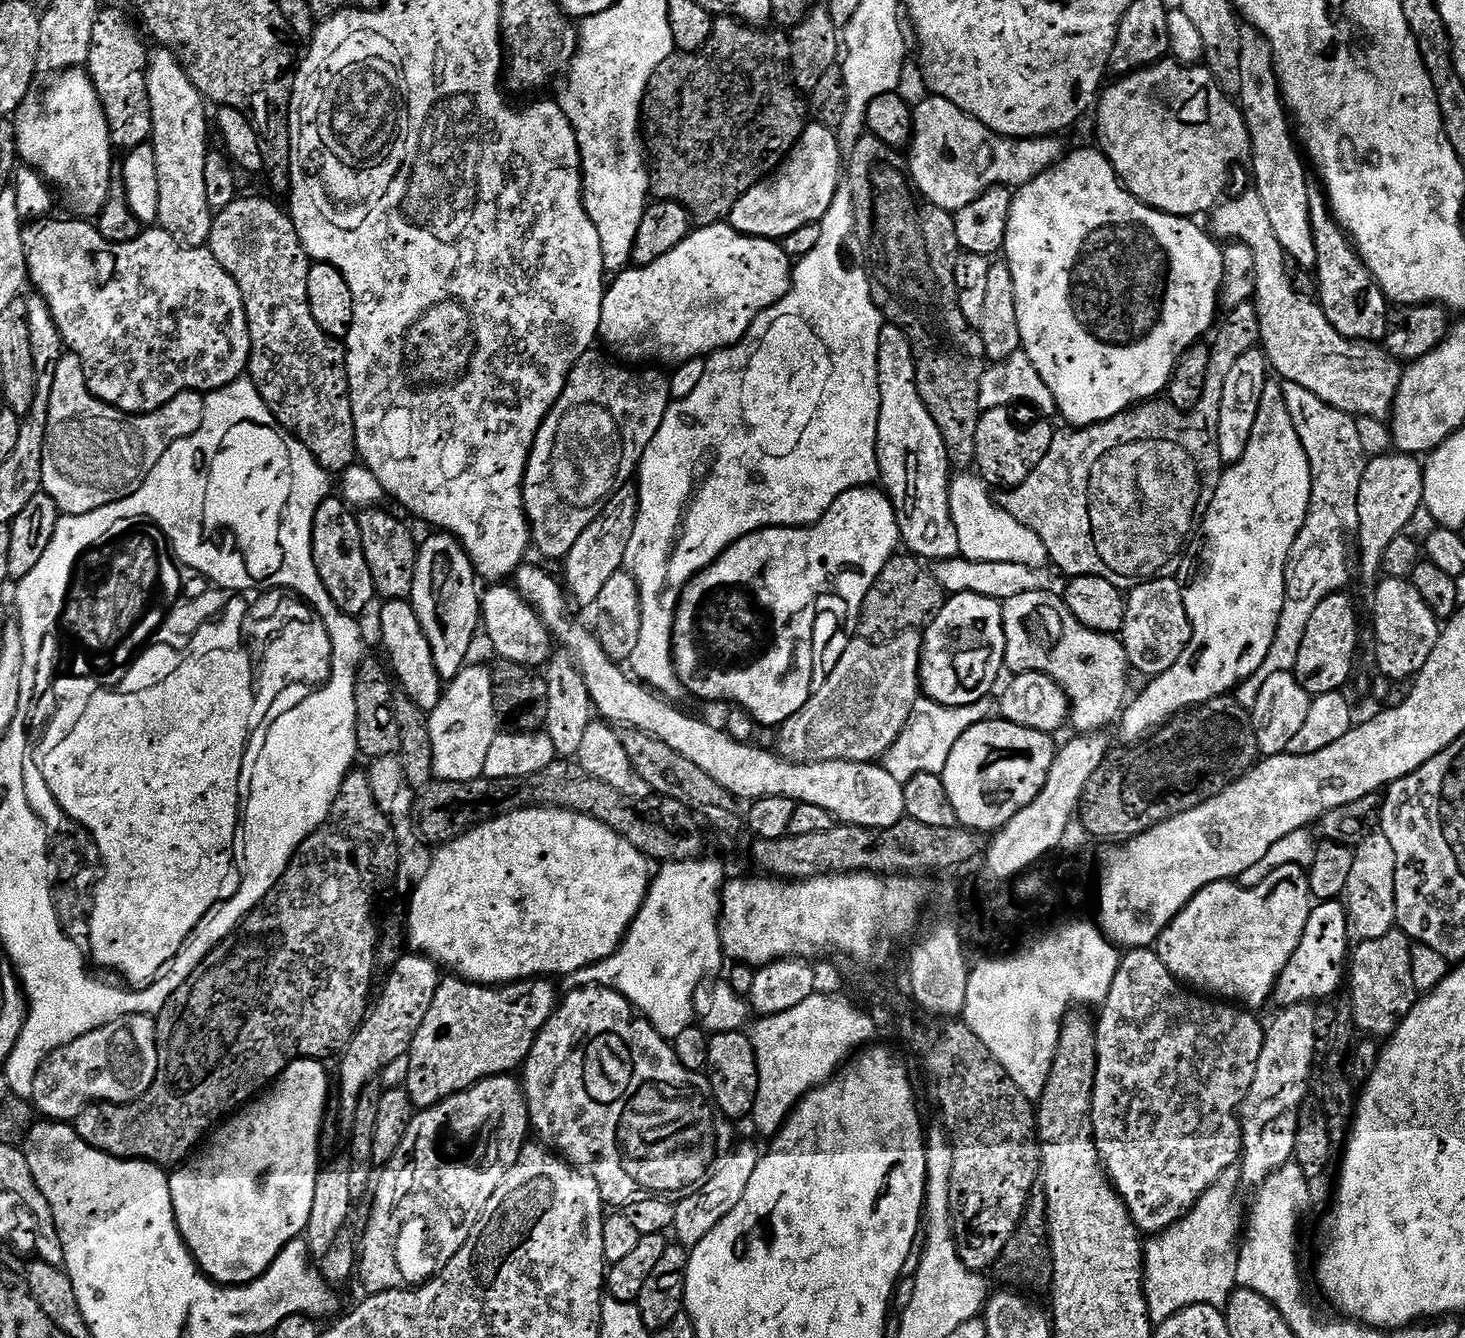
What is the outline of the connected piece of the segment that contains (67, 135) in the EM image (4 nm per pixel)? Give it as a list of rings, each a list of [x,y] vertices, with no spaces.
[[[69,68],[59,73],[53,80],[56,81],[45,90],[44,101],[41,102],[40,108],[32,104],[33,102],[28,102],[19,109],[14,120],[14,148],[25,165],[40,173],[56,192],[58,190],[64,195],[65,202],[76,211],[73,213],[77,217],[96,218],[104,208],[108,200],[108,191],[114,183],[112,177],[114,149],[104,107],[87,71]]]

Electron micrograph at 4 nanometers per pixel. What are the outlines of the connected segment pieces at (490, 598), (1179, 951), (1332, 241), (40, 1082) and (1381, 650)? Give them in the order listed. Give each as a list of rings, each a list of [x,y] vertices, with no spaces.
[[[496,582],[489,588],[492,589],[485,591],[482,596],[482,628],[483,631],[488,631],[488,640],[497,652],[495,655],[502,660],[525,664],[533,670],[547,665],[554,652],[554,641],[544,623],[540,621],[539,614],[515,587]]]
[[[1287,864],[1278,866],[1278,870],[1274,870],[1253,888],[1242,888],[1239,883],[1230,880],[1214,882],[1203,888],[1168,923],[1168,929],[1160,935],[1154,950],[1162,958],[1170,974],[1185,985],[1209,997],[1257,1010],[1256,1008],[1271,1001],[1278,978],[1286,968],[1286,962],[1300,945],[1300,939],[1306,930],[1308,916],[1314,907],[1308,878],[1309,873],[1301,865]]]
[[[1312,190],[1309,194],[1309,216],[1313,228],[1314,245],[1317,246],[1317,264],[1314,276],[1320,283],[1318,303],[1324,309],[1328,320],[1347,340],[1380,342],[1387,334],[1387,320],[1390,301],[1385,296],[1380,283],[1364,265],[1364,260],[1356,251],[1349,233],[1341,228],[1333,215],[1327,195],[1323,191]]]
[[[123,1016],[114,1022],[110,1022],[106,1026],[102,1026],[98,1030],[94,1030],[90,1034],[82,1034],[78,1038],[74,1038],[74,1042],[70,1042],[66,1046],[62,1046],[58,1050],[50,1053],[40,1064],[38,1074],[34,1078],[34,1086],[32,1087],[31,1103],[34,1105],[35,1111],[40,1112],[41,1117],[47,1118],[52,1122],[72,1122],[75,1121],[76,1115],[84,1109],[87,1104],[95,1104],[103,1102],[106,1104],[130,1104],[133,1100],[137,1100],[139,1096],[144,1096],[146,1090],[150,1090],[150,1086],[156,1080],[156,1071],[158,1070],[158,1046],[156,1045],[156,1021],[150,1016]]]
[[[1384,578],[1375,587],[1376,593],[1376,664],[1380,667],[1380,672],[1384,676],[1389,676],[1392,680],[1404,680],[1415,677],[1416,673],[1426,666],[1426,658],[1434,650],[1442,631],[1441,621],[1436,619],[1436,615],[1426,606],[1422,594],[1407,579]]]

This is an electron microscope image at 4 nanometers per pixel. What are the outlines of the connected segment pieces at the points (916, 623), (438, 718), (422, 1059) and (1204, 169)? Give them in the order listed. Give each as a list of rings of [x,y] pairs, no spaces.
[[[897,554],[888,561],[878,574],[874,586],[859,601],[860,619],[858,628],[868,638],[888,638],[897,632],[923,630],[934,622],[942,610],[946,593],[936,581],[935,575],[923,568],[915,555]]]
[[[475,662],[467,666],[443,689],[438,706],[428,718],[432,743],[432,774],[446,782],[470,782],[484,776],[486,754],[498,733],[494,710],[492,669]]]
[[[459,978],[451,979],[441,979],[434,994],[434,1002],[430,1002],[430,1010],[426,1010],[426,1018],[422,1018],[422,1026],[418,1026],[412,1047],[408,1049],[406,1089],[413,1105],[420,1110],[440,1104],[455,1092],[464,1092],[479,1080],[515,1073],[527,1060],[536,1036],[543,1030],[544,1023],[552,1017],[558,1003],[556,988],[552,985],[555,983],[548,978],[516,980],[513,984],[495,986],[474,984],[470,980]]]
[[[1165,58],[1112,83],[1116,84],[1109,83],[1098,100],[1098,144],[1114,166],[1121,184],[1143,204],[1171,216],[1200,218],[1203,212],[1204,215],[1211,213],[1225,195],[1224,187],[1232,167],[1239,160],[1247,161],[1252,151],[1243,111],[1228,101],[1231,99],[1221,90],[1208,67],[1183,64],[1175,58]]]

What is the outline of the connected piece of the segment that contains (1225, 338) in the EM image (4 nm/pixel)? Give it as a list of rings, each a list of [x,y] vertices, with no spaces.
[[[1249,302],[1243,304],[1242,306],[1238,306],[1237,308],[1231,309],[1227,313],[1228,317],[1224,320],[1224,329],[1221,330],[1220,333],[1217,331],[1215,333],[1216,336],[1216,344],[1213,343],[1211,345],[1212,349],[1212,357],[1210,358],[1210,370],[1208,371],[1208,377],[1206,378],[1206,386],[1204,387],[1204,393],[1202,394],[1202,398],[1197,402],[1195,408],[1191,409],[1191,411],[1176,408],[1172,404],[1172,401],[1167,398],[1153,398],[1151,400],[1145,400],[1131,408],[1127,408],[1122,414],[1118,414],[1114,418],[1110,418],[1109,420],[1103,420],[1102,422],[1098,422],[1097,424],[1092,424],[1089,428],[1078,428],[1073,427],[1072,432],[1068,432],[1064,437],[1062,435],[1055,441],[1053,444],[1051,451],[1048,456],[1041,462],[1040,465],[1033,471],[1032,474],[1021,485],[1018,485],[1017,488],[1010,488],[1004,491],[1001,491],[998,496],[998,503],[1001,508],[1006,509],[1006,511],[1018,522],[1022,522],[1022,526],[1026,526],[1030,530],[1034,530],[1034,534],[1038,534],[1038,538],[1042,538],[1042,542],[1046,546],[1046,550],[1048,551],[1048,555],[1050,557],[1051,563],[1054,565],[1057,564],[1058,567],[1061,568],[1062,571],[1065,572],[1065,577],[1071,578],[1074,576],[1097,576],[1098,578],[1106,578],[1106,582],[1110,582],[1115,588],[1121,590],[1131,590],[1136,587],[1138,584],[1144,583],[1145,580],[1155,580],[1157,577],[1161,575],[1160,572],[1164,567],[1167,566],[1168,563],[1171,562],[1172,559],[1175,558],[1176,555],[1180,552],[1180,547],[1183,546],[1184,543],[1188,540],[1188,535],[1193,535],[1194,525],[1198,520],[1198,511],[1201,507],[1200,503],[1197,502],[1196,496],[1198,496],[1198,490],[1208,490],[1211,496],[1216,493],[1216,487],[1218,486],[1218,482],[1220,481],[1220,477],[1222,475],[1222,465],[1220,463],[1220,451],[1218,450],[1218,422],[1220,421],[1220,407],[1222,406],[1222,390],[1226,386],[1226,378],[1230,374],[1230,369],[1234,367],[1234,362],[1238,362],[1238,358],[1247,351],[1255,349],[1257,345],[1260,344],[1260,323],[1258,322],[1258,310],[1256,309],[1255,303]]]

